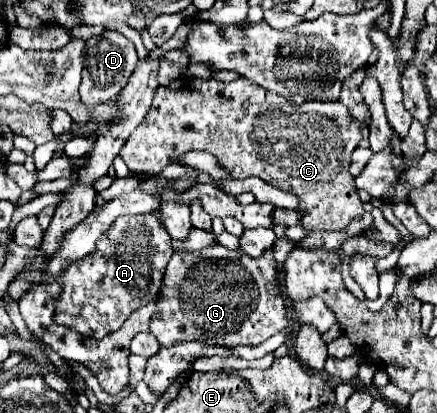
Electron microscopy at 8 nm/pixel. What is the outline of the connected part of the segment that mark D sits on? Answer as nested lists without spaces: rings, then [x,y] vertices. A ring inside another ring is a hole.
[[[102,31],[96,37],[86,39],[84,45],[84,71],[82,71],[82,103],[90,103],[90,107],[102,105],[118,97],[118,93],[128,83],[128,77],[134,73],[138,55],[136,47],[116,31]]]

